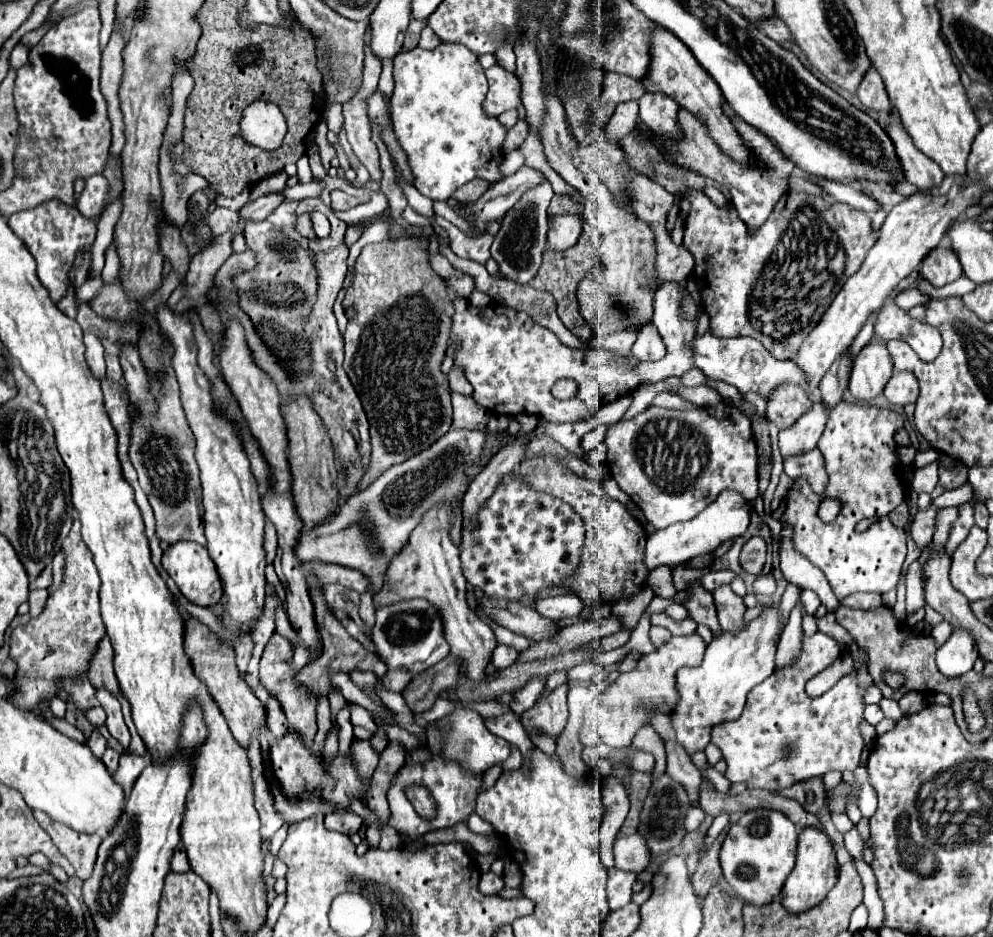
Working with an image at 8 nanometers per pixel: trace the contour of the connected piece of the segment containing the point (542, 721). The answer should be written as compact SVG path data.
M562 684L554 688L552 692L538 698L538 702L524 714L524 728L528 734L536 734L536 728L542 728L544 732L552 734L554 738L560 736L560 732L566 726L568 720L568 706L566 706L566 690L568 686Z

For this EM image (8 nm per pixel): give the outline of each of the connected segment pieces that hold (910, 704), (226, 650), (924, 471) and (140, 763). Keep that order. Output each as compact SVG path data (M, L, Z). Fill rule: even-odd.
M910 691L899 700L900 707L906 715L918 713L924 707L924 695L922 692Z
M174 600L178 612L182 614L184 618L184 652L186 656L190 658L192 666L194 666L194 672L196 676L206 682L212 698L216 700L216 704L220 706L230 730L232 730L232 736L236 738L236 742L240 746L248 746L248 738L252 736L252 730L258 732L260 726L264 726L264 718L266 718L266 712L264 712L264 706L262 702L254 696L254 692L250 690L250 686L244 682L244 678L240 676L238 668L236 668L236 662L234 662L234 650L230 644L226 644L224 640L220 640L214 632L210 632L202 622L198 622L196 618L192 618L184 606L180 606L178 600Z
M934 461L932 464L924 466L924 468L918 468L918 470L914 470L914 474L912 474L912 488L914 488L918 494L920 494L920 492L930 494L930 492L934 490L936 482L938 482L938 461Z
M122 754L118 770L112 774L112 778L114 778L116 784L120 784L124 788L124 794L128 794L130 788L134 786L134 782L136 782L136 778L140 776L140 772L150 764L152 764L150 754L146 754L144 758L134 756L134 754Z

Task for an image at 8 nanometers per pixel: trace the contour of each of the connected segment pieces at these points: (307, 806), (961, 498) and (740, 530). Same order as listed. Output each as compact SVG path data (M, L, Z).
M274 782L270 786L270 790L272 790L272 798L274 798L274 810L278 814L282 814L284 824L288 824L288 826L296 824L316 812L322 812L322 814L334 812L334 810L328 810L328 806L324 806L324 802L312 802L312 798L302 798L300 802L288 802Z
M966 482L966 484L958 486L958 488L950 490L950 492L944 492L938 498L932 499L932 506L948 508L948 506L960 506L960 504L966 504L966 502L970 502L970 504L976 502L976 494L974 494L970 482Z
M724 490L716 498L716 502L708 504L696 518L692 518L688 522L678 522L664 530L654 532L646 544L646 556L644 556L646 568L648 570L654 570L659 566L674 568L678 564L686 564L688 560L692 560L696 556L714 552L720 544L742 536L750 524L750 508L748 506L750 504L742 494L738 494L736 490Z

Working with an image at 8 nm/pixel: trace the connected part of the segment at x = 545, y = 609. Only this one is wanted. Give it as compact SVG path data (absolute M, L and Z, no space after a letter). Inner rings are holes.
M562 594L562 596L548 596L540 598L532 606L540 616L548 620L562 620L562 618L574 618L584 608L580 604L580 598L574 594Z

